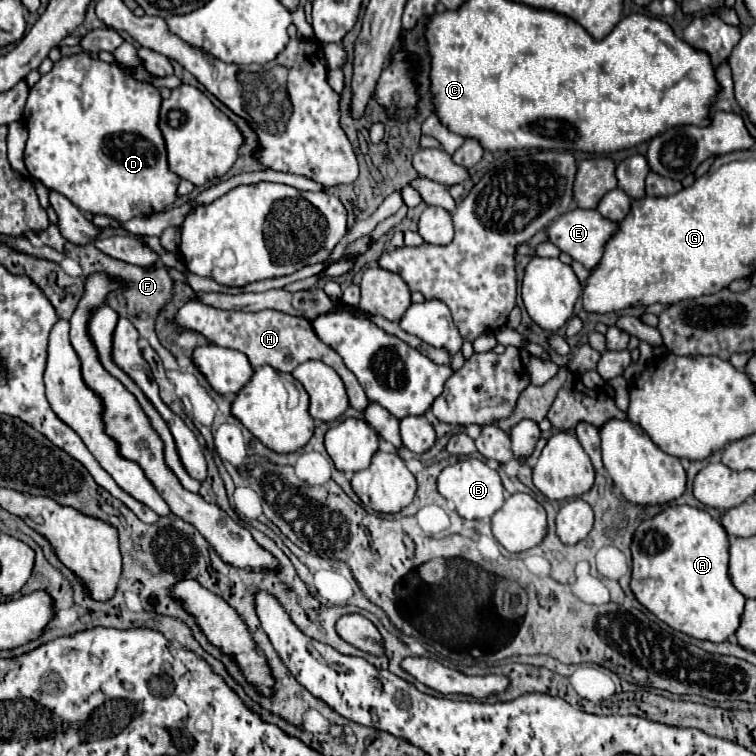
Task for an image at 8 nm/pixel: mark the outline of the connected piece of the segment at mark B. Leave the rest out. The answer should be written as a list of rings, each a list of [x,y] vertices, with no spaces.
[[[461,458],[455,464],[449,464],[447,468],[443,468],[437,478],[437,490],[445,500],[449,500],[455,506],[457,514],[463,516],[465,520],[491,518],[505,500],[503,484],[497,470],[491,470],[485,462],[475,458]]]

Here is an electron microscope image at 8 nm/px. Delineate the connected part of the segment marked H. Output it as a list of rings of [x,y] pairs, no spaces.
[[[187,302],[173,316],[173,324],[179,330],[187,328],[187,330],[203,334],[215,346],[233,348],[233,350],[243,352],[249,358],[249,364],[253,368],[269,364],[279,372],[293,372],[299,364],[307,362],[307,360],[325,362],[327,366],[331,366],[341,376],[341,380],[345,384],[345,390],[347,390],[349,406],[353,406],[355,410],[363,410],[369,402],[361,384],[357,382],[355,374],[343,364],[343,358],[333,348],[329,348],[327,344],[323,344],[317,338],[311,322],[307,318],[289,316],[289,314],[283,314],[283,312],[277,312],[277,310],[237,312],[237,310],[217,310],[213,306],[205,306],[205,304],[199,304],[199,302]]]

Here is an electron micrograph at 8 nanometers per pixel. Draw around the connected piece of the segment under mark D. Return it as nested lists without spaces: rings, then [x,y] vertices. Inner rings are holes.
[[[81,52],[77,56],[69,56],[69,58],[61,58],[59,62],[55,62],[53,70],[49,74],[43,74],[41,80],[29,90],[29,98],[25,104],[25,114],[23,114],[23,122],[27,126],[29,138],[27,138],[27,146],[25,146],[25,166],[29,170],[29,174],[33,178],[37,178],[39,182],[43,182],[49,190],[55,190],[63,196],[67,196],[79,210],[83,212],[91,212],[91,214],[103,214],[109,218],[115,218],[119,222],[127,222],[131,218],[139,216],[149,216],[149,214],[157,214],[163,212],[167,206],[171,206],[177,200],[177,184],[181,178],[177,178],[177,174],[169,172],[167,162],[165,162],[165,142],[161,138],[161,132],[157,130],[157,114],[159,114],[159,106],[161,106],[161,96],[159,90],[149,84],[149,82],[141,82],[135,80],[133,76],[125,74],[119,66],[115,64],[107,64],[99,58],[93,58],[87,52]]]

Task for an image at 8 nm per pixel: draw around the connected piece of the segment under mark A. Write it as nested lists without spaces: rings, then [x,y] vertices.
[[[687,504],[665,508],[637,526],[631,554],[631,590],[651,614],[671,628],[701,640],[723,642],[735,634],[745,596],[735,590],[727,576],[727,532],[709,512]]]

